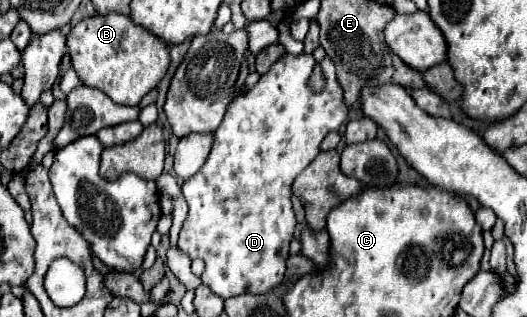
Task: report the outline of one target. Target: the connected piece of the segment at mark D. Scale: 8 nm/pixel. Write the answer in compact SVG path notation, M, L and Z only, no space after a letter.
M304 52L298 56L284 54L278 62L274 62L274 66L260 76L256 86L244 90L228 106L204 166L182 184L182 192L188 202L188 216L182 224L178 246L190 258L202 258L206 262L202 284L212 288L212 292L224 300L246 292L264 294L282 282L286 272L288 244L296 226L296 216L290 202L292 182L320 154L322 138L348 122L348 108L336 82L334 62L328 56L320 62L324 76L324 88L320 92L314 92L308 86L314 66L316 62L312 54Z

